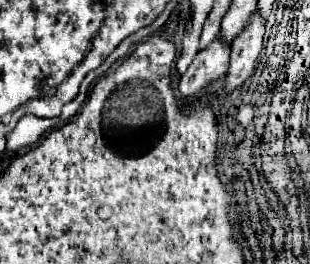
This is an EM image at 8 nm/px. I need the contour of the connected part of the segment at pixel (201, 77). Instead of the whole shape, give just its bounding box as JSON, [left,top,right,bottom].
[180,34,230,96]

